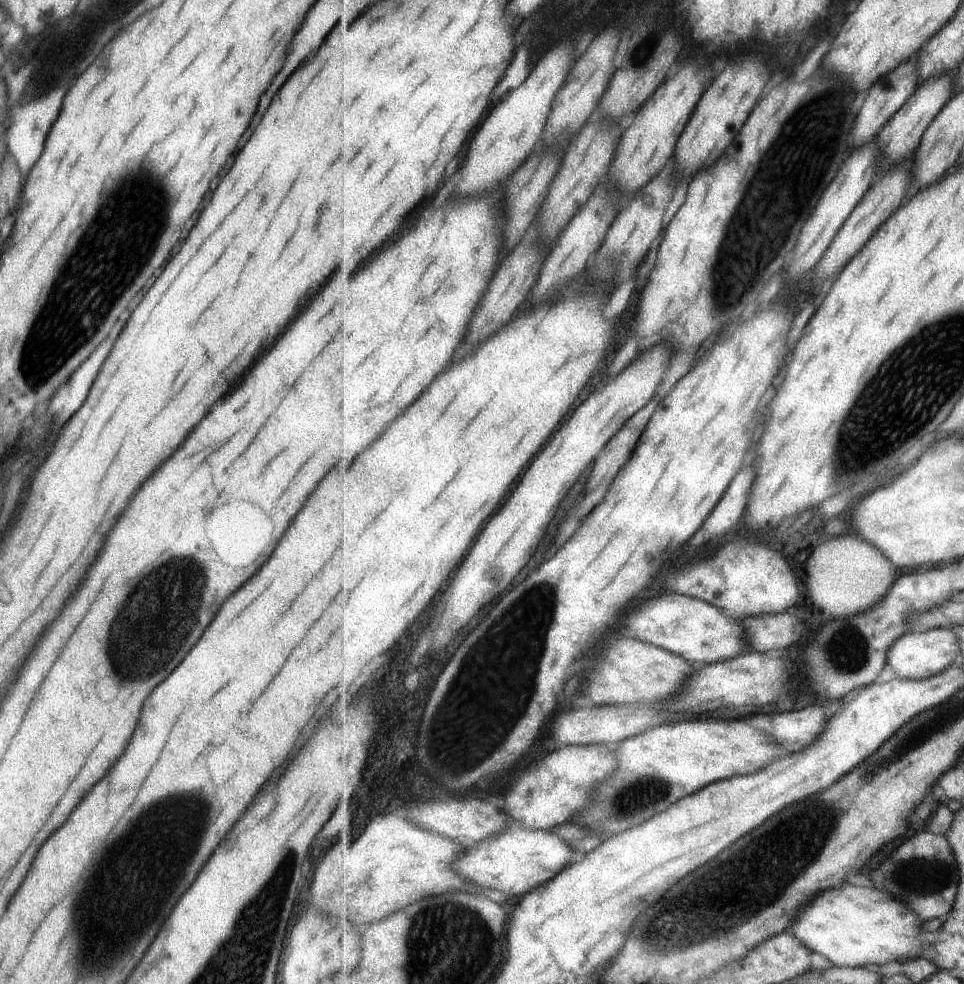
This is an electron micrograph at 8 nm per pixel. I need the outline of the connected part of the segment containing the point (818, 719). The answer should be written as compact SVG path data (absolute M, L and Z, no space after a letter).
M810 706L802 710L783 711L764 717L762 723L784 746L787 754L809 749L828 728L830 716L824 711L825 706Z

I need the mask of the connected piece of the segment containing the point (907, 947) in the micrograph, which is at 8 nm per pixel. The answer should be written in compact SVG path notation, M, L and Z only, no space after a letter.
M847 883L846 886L842 888L834 888L834 890L828 890L828 892L824 892L824 894L820 894L806 910L804 910L804 914L802 916L798 916L798 920L794 922L794 926L789 928L789 932L794 932L796 934L796 938L800 938L812 952L818 952L827 957L830 961L833 961L836 965L842 967L875 967L878 966L888 966L888 964L892 964L892 962L906 962L906 960L912 960L911 955L923 956L925 952L926 944L922 942L920 939L921 934L926 932L923 930L922 925L924 920L908 906L908 904L904 904L902 900L896 900L890 892L884 892L884 890L880 890L880 888L876 887L862 887L856 886L851 883Z

